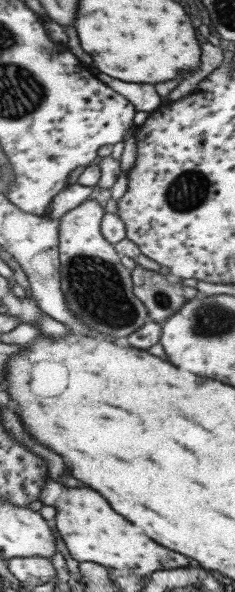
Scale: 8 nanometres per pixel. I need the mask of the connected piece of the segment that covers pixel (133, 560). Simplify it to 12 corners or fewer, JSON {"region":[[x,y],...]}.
{"region":[[82,480],[46,481],[56,530],[74,560],[110,569],[186,556],[146,542]]}

